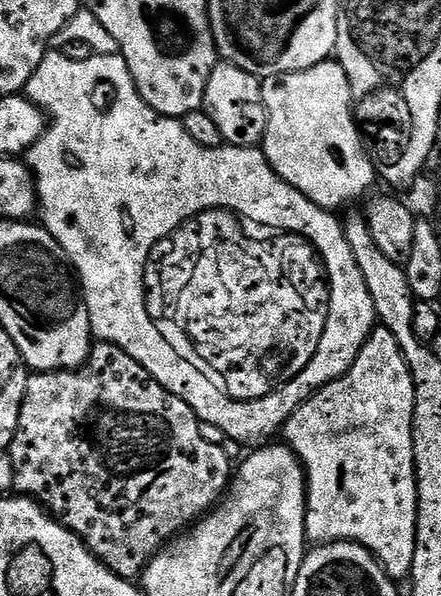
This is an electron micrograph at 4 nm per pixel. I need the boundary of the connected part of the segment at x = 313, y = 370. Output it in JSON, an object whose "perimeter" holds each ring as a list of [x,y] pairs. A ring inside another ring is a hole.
{"perimeter":[[[60,49],[49,50],[42,65],[34,69],[34,77],[30,77],[23,94],[31,103],[37,103],[50,120],[40,140],[28,148],[26,162],[34,176],[39,214],[44,214],[42,225],[54,236],[58,245],[62,245],[72,265],[84,304],[90,313],[93,336],[130,353],[130,357],[134,357],[134,361],[138,361],[138,365],[142,365],[142,369],[146,369],[146,373],[150,373],[158,385],[162,385],[174,397],[182,397],[182,401],[194,409],[205,428],[213,427],[226,438],[245,443],[248,449],[275,440],[272,438],[283,432],[288,418],[311,395],[335,379],[342,378],[351,369],[362,345],[366,345],[378,326],[374,300],[370,298],[370,289],[366,289],[358,261],[354,261],[350,241],[346,241],[344,236],[343,222],[333,212],[323,211],[314,205],[314,201],[298,193],[294,185],[278,177],[260,147],[225,145],[206,149],[206,145],[194,145],[181,120],[160,115],[150,109],[146,101],[142,101],[134,85],[134,77],[120,54],[93,54],[86,61],[72,61]],[[206,211],[226,211],[264,227],[274,227],[278,233],[291,233],[307,239],[315,247],[328,276],[328,320],[310,365],[306,365],[298,377],[282,384],[266,397],[235,399],[229,395],[203,366],[195,367],[190,360],[183,359],[176,352],[175,345],[156,328],[157,320],[148,312],[144,271],[151,250],[168,239],[172,231]]]}

